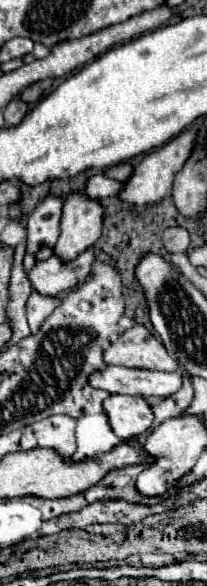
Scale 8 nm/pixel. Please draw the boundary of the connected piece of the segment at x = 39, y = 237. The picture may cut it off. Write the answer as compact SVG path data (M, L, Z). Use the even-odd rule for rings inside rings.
M44 197L32 215L28 217L26 229L28 229L28 247L26 247L26 257L24 257L24 267L28 271L36 263L36 251L40 245L54 247L56 239L60 235L60 217L62 217L62 199L60 197Z

